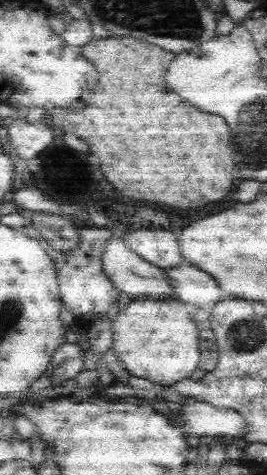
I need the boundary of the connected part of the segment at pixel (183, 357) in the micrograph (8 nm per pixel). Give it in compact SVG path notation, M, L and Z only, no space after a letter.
M169 295L131 300L112 321L111 350L135 377L166 386L189 377L198 368L200 359L200 326L190 310L188 305Z

